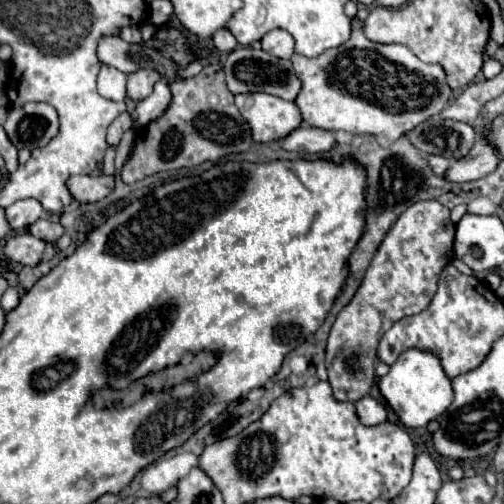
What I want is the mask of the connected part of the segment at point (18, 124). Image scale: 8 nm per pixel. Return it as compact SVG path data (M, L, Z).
M27 102L21 108L9 108L3 128L17 148L47 146L59 130L57 110L47 102Z

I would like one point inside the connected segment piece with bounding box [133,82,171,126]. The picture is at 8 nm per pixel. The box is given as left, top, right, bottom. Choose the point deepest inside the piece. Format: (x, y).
(150, 108)

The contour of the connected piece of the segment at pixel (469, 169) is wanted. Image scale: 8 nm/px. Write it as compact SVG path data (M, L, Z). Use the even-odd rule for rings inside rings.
M481 136L465 158L451 160L443 178L449 182L457 182L457 184L479 180L479 178L491 174L497 168L497 164L499 164L499 156L497 156L495 148L491 148L487 144L485 136Z

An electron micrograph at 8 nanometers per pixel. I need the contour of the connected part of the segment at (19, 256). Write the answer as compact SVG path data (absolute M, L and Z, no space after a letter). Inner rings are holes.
M19 232L5 240L3 256L23 266L37 266L43 258L43 250L45 250L45 242L41 238L35 238L27 232Z

